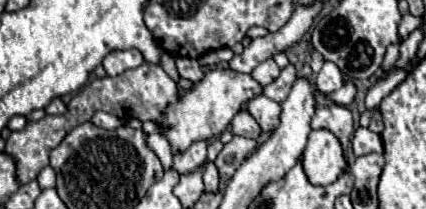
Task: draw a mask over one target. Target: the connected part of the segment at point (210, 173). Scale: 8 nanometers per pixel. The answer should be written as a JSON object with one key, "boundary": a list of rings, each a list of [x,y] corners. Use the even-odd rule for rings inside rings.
{"boundary":[[[214,162],[206,164],[204,186],[206,186],[206,192],[216,192],[218,190],[218,168],[214,166]]]}

